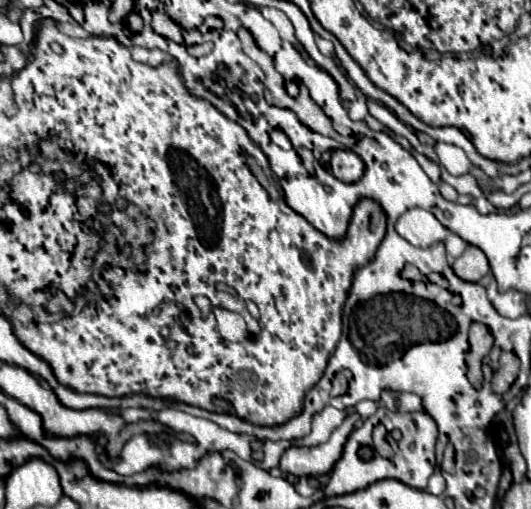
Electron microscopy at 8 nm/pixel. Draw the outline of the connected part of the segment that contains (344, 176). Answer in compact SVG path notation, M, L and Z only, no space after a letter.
M336 149L332 151L332 173L336 179L344 183L354 183L364 175L364 161L348 149Z

